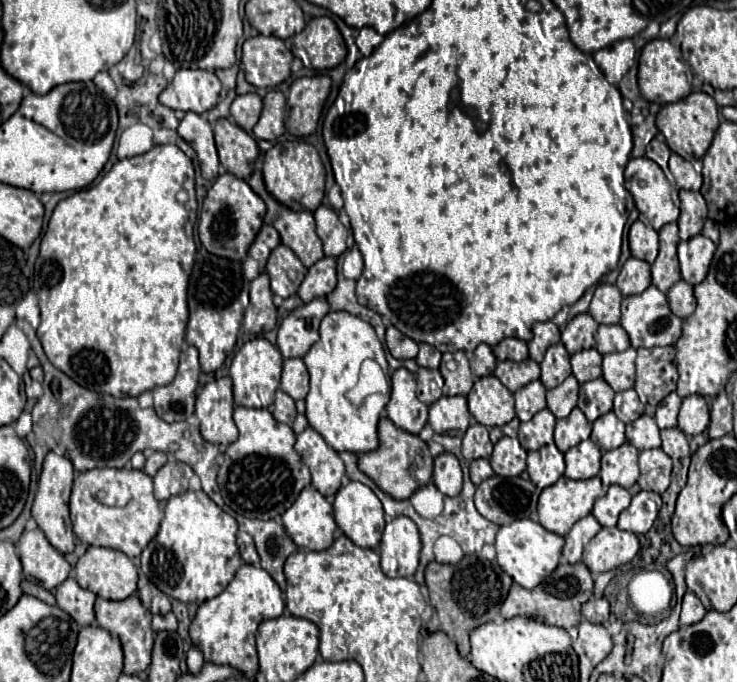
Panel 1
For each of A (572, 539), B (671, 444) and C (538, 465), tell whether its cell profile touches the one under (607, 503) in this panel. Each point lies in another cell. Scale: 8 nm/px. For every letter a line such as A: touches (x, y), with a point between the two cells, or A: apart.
A: touches (596, 519)
B: apart
C: apart

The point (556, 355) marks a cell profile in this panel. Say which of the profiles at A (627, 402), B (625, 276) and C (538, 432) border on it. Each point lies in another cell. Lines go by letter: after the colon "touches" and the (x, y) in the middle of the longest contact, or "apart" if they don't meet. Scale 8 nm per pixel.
A: apart
B: apart
C: apart

